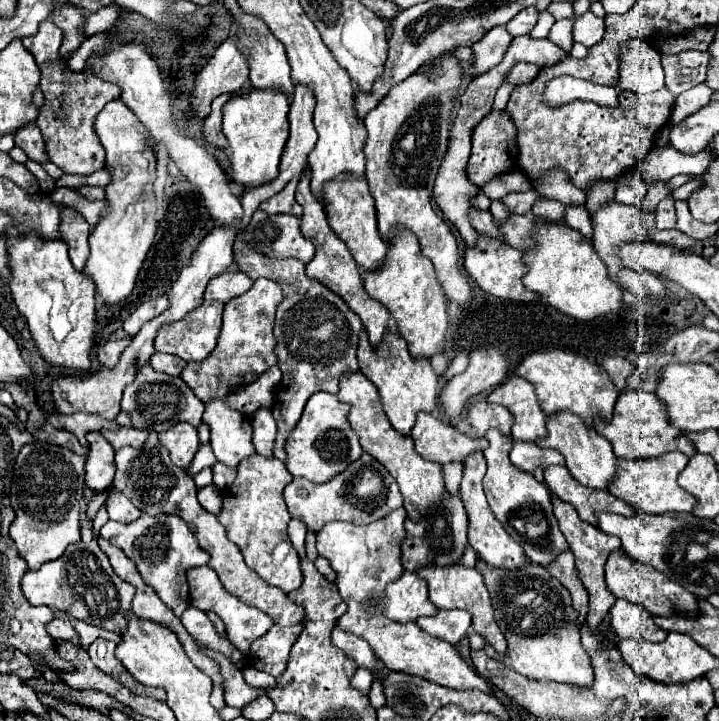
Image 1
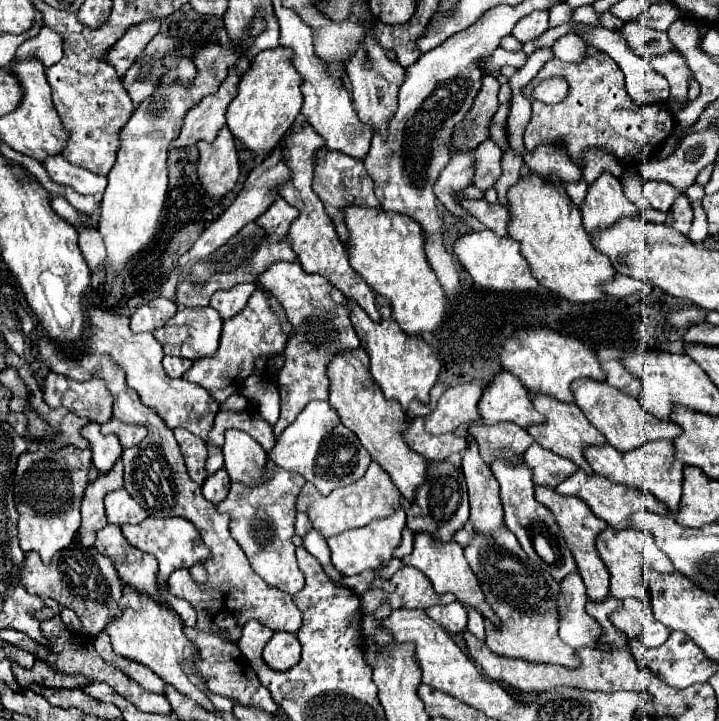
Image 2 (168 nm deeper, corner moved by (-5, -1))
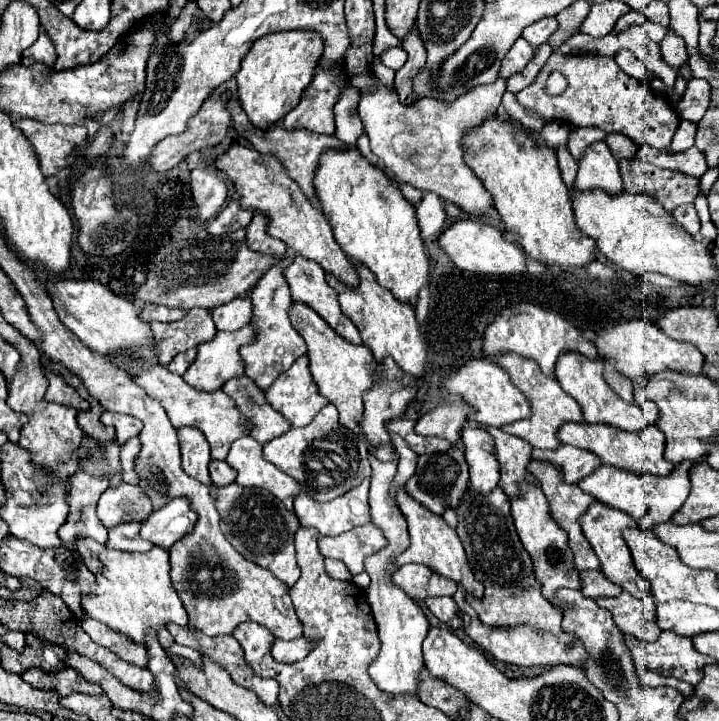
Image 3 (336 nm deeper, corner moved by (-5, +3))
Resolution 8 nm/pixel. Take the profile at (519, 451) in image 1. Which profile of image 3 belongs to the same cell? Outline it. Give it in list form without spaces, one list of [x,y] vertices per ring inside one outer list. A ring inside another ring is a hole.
[[[561,444],[557,450],[533,450],[533,458],[561,466],[567,484],[577,484],[579,478],[593,474],[593,470],[601,466],[601,460],[595,458],[593,452],[567,444]]]

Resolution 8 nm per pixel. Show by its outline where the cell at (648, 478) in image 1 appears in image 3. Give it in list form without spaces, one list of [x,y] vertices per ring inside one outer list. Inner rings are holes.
[[[565,422],[557,434],[561,444],[573,444],[577,448],[589,450],[601,458],[603,464],[611,464],[625,470],[635,470],[639,474],[655,474],[655,476],[667,476],[675,468],[675,464],[667,462],[663,458],[665,450],[665,434],[653,424],[645,426],[645,430],[639,430],[637,434],[627,434],[623,430],[613,430],[613,426],[605,424],[589,424],[589,422]]]

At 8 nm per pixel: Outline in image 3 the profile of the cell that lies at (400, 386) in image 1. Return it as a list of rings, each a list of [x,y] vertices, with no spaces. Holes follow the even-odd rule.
[[[355,264],[355,270],[359,274],[359,286],[357,288],[345,286],[333,274],[325,276],[327,284],[331,288],[335,288],[335,292],[339,296],[339,304],[341,304],[343,314],[359,328],[363,344],[369,346],[369,350],[373,352],[377,362],[391,356],[403,372],[407,372],[415,378],[423,376],[425,364],[427,364],[427,352],[423,346],[419,324],[415,320],[415,310],[407,302],[397,302],[397,298],[393,298],[393,294],[387,288],[379,286],[379,282],[375,280],[375,276],[371,274],[369,268]]]

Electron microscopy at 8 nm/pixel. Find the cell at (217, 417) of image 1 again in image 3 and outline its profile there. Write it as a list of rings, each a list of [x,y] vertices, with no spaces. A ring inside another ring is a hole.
[[[243,436],[233,442],[227,464],[239,472],[235,480],[239,486],[265,488],[273,496],[277,496],[289,512],[293,512],[293,500],[301,492],[301,486],[277,466],[263,460],[261,444],[257,440],[253,440],[251,436]]]

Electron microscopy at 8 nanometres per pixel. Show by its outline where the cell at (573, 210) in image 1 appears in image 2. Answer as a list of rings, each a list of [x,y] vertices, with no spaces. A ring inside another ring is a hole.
[[[579,180],[579,182],[575,182],[575,184],[567,184],[565,190],[567,190],[571,202],[573,202],[577,208],[581,208],[583,202],[585,202],[585,194],[587,194],[587,182],[585,182],[585,180]]]

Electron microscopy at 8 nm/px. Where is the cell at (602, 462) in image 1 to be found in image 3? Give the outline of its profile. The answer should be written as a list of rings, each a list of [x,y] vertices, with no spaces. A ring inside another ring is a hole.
[[[485,352],[481,354],[481,358],[501,366],[509,374],[511,382],[525,394],[525,398],[531,404],[531,416],[529,418],[505,424],[505,426],[501,426],[501,430],[505,430],[517,438],[525,438],[533,448],[555,450],[555,448],[559,448],[559,440],[557,440],[559,426],[565,422],[583,422],[583,414],[581,414],[579,404],[569,394],[565,394],[561,390],[561,386],[557,384],[555,378],[541,374],[537,362],[533,362],[531,358],[521,358],[519,354],[497,354],[497,356],[493,356],[493,354],[485,354]]]

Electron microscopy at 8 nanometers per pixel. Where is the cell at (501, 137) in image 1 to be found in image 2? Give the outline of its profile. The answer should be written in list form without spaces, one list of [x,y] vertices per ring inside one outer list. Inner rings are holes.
[[[491,122],[489,124],[489,138],[501,148],[501,150],[507,150],[509,144],[507,144],[507,132],[505,128],[501,128],[497,122]]]

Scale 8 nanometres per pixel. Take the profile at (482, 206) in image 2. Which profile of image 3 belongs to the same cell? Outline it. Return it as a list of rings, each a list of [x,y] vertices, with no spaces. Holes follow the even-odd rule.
[[[497,78],[491,84],[469,90],[469,94],[463,94],[457,102],[427,98],[413,106],[405,106],[399,102],[397,92],[391,92],[377,82],[379,88],[373,94],[361,96],[359,116],[371,140],[373,154],[389,172],[393,172],[395,180],[419,190],[435,192],[465,212],[481,216],[489,206],[493,206],[493,198],[483,182],[463,162],[461,138],[469,128],[479,126],[489,114],[497,112],[501,96],[505,94],[505,84],[505,78]]]

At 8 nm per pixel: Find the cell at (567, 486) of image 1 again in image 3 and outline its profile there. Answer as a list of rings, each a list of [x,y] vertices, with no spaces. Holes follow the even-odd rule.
[[[681,462],[673,470],[673,474],[665,478],[653,474],[633,474],[633,470],[617,470],[615,466],[601,466],[591,476],[583,478],[579,482],[579,488],[591,494],[593,498],[597,498],[599,502],[627,512],[637,520],[641,528],[651,530],[655,524],[669,522],[673,512],[677,512],[685,502],[685,498],[689,496],[689,488],[691,488],[689,470],[693,464],[697,462]]]

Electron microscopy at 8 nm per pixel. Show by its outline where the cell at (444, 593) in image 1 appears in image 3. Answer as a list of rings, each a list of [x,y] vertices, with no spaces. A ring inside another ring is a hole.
[[[401,486],[397,490],[397,504],[403,512],[403,516],[407,518],[407,524],[409,524],[409,534],[411,534],[411,544],[409,548],[397,556],[397,566],[403,566],[403,564],[409,564],[409,562],[415,562],[415,564],[425,564],[429,566],[433,572],[445,576],[445,578],[451,578],[459,584],[463,584],[463,588],[481,598],[483,594],[483,584],[475,580],[473,576],[473,570],[469,568],[469,562],[467,562],[467,556],[465,556],[465,550],[463,550],[463,544],[457,536],[457,532],[443,520],[443,516],[439,514],[429,514],[429,510],[425,510],[425,506],[413,502],[413,498],[409,498],[409,494],[405,494],[405,486]]]

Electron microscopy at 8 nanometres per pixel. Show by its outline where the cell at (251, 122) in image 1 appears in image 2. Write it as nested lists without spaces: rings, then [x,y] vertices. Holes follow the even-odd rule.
[[[279,46],[277,50],[265,50],[263,54],[257,54],[249,70],[241,76],[237,96],[227,108],[227,126],[231,134],[249,152],[253,152],[253,156],[269,156],[295,124],[301,106],[301,76],[291,66],[291,50]]]

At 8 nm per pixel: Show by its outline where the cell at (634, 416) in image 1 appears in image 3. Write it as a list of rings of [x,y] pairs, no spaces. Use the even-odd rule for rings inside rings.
[[[561,354],[561,358],[557,358],[555,380],[559,382],[559,386],[569,396],[573,396],[579,402],[585,422],[603,422],[603,424],[611,424],[611,426],[627,430],[627,432],[637,432],[643,426],[657,420],[657,408],[653,412],[643,412],[637,404],[623,402],[609,388],[609,384],[603,378],[603,360],[601,358],[591,360],[591,358],[585,358],[581,354]]]

